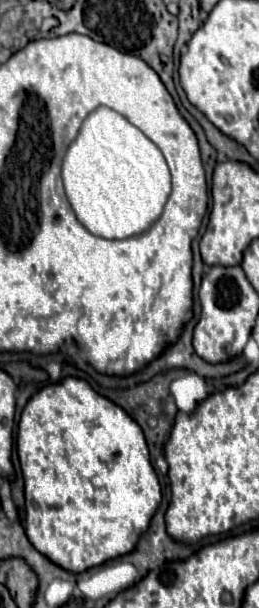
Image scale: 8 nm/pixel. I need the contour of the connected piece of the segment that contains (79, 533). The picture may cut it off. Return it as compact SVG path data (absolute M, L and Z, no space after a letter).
M67 377L29 399L17 429L17 453L25 479L25 533L31 545L69 573L81 573L135 551L161 501L141 427L115 403L99 397L85 381Z

